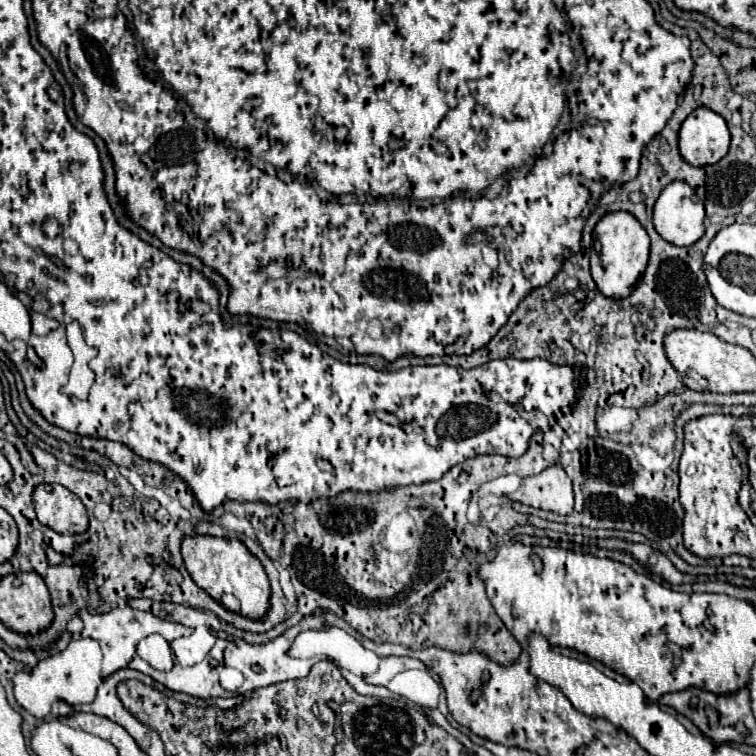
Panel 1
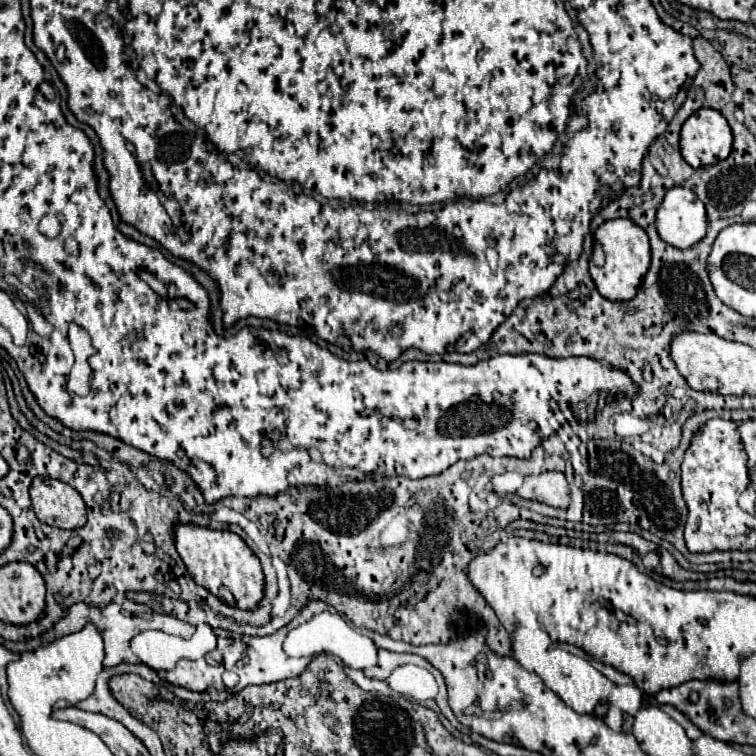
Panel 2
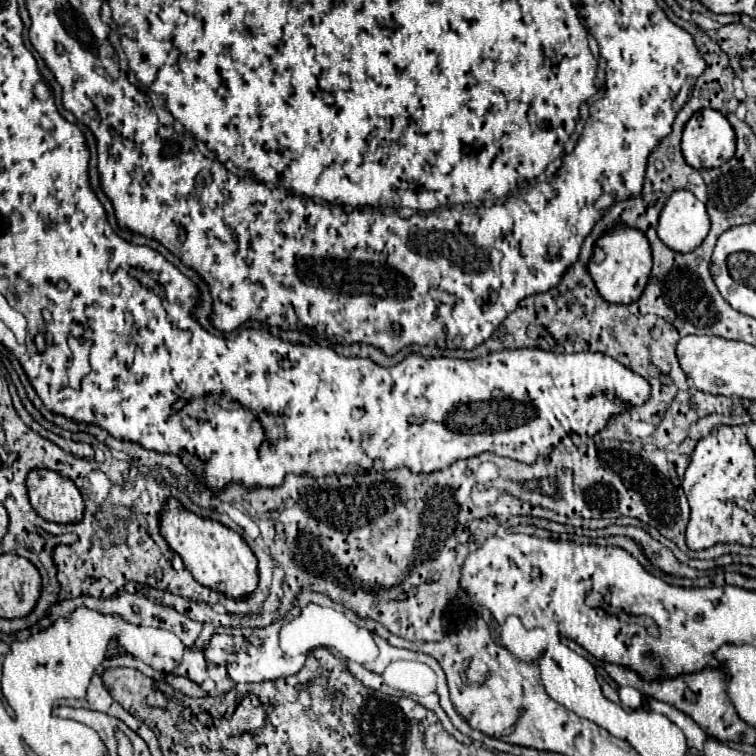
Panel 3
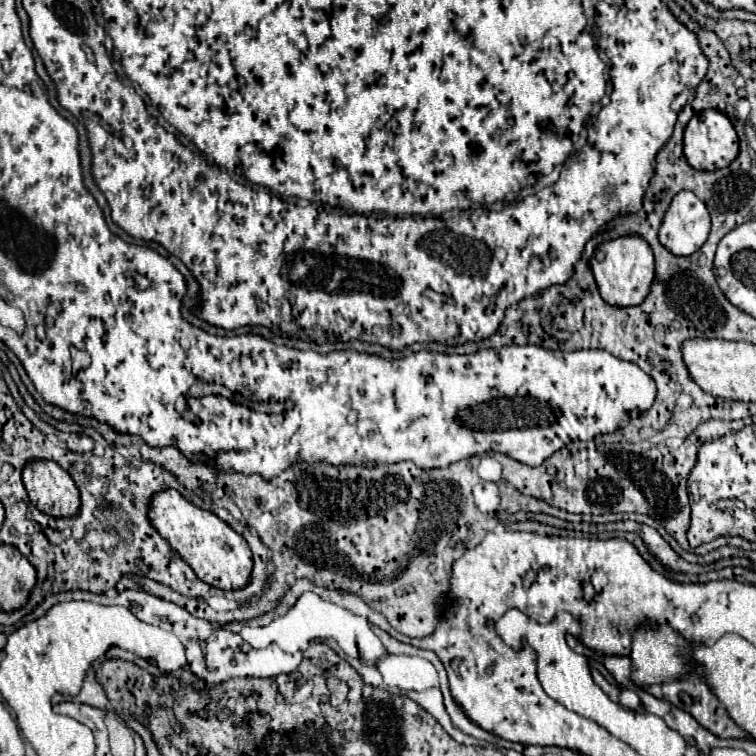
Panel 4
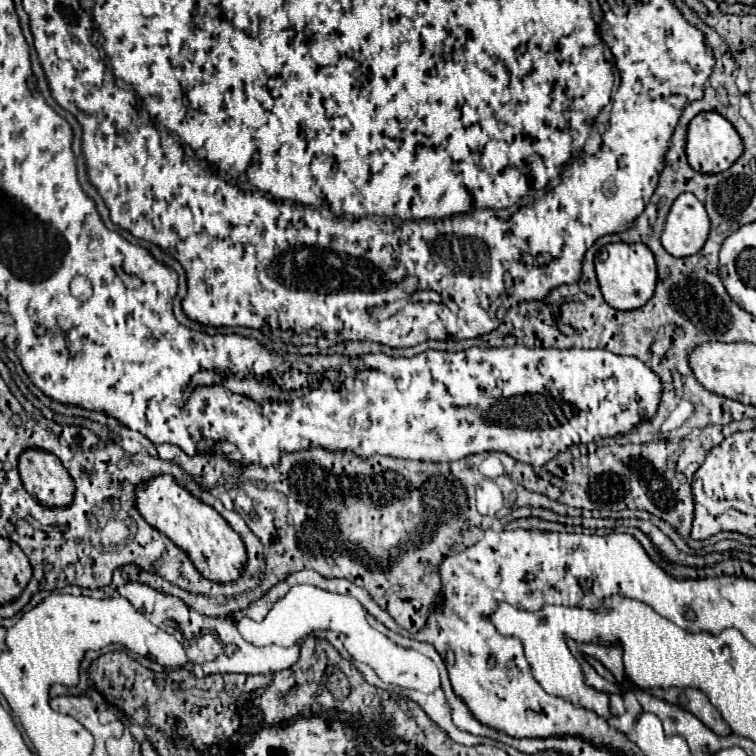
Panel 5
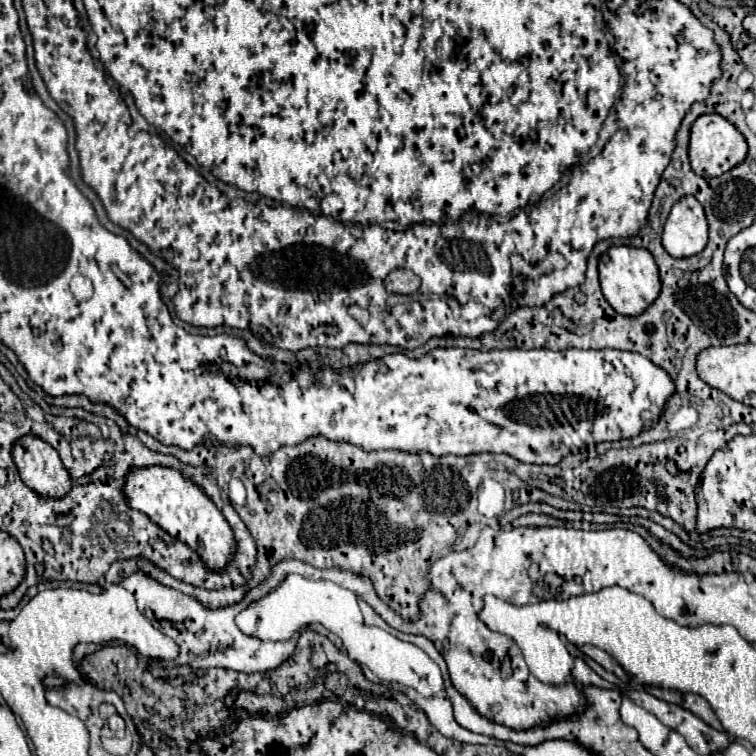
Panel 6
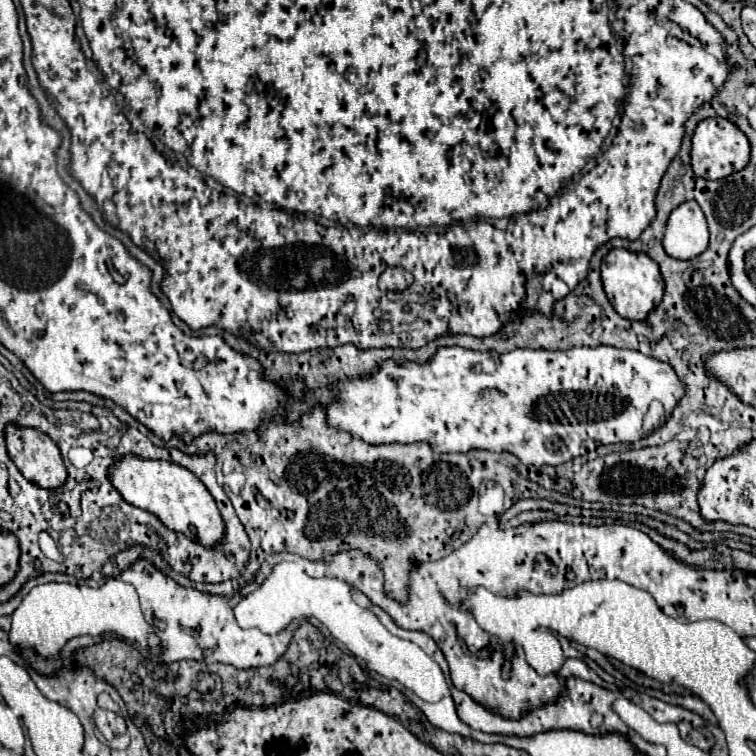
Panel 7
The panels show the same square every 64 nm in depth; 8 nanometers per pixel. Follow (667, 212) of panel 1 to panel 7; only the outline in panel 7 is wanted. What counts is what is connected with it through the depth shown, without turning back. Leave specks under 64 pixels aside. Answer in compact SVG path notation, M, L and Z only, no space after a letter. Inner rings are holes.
M690 200L680 204L668 218L664 250L676 260L692 260L708 248L708 226L700 206Z

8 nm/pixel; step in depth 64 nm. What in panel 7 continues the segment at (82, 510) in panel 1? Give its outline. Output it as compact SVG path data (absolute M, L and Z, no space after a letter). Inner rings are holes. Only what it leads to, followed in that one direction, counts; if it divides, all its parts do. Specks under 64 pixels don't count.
M10 422L4 430L4 436L6 436L6 448L8 448L12 462L18 466L18 470L28 480L40 484L42 488L58 488L60 484L64 484L64 480L68 476L66 466L64 466L58 446L54 444L54 440L48 434L44 434L36 428L26 428L26 426L18 426L18 424Z

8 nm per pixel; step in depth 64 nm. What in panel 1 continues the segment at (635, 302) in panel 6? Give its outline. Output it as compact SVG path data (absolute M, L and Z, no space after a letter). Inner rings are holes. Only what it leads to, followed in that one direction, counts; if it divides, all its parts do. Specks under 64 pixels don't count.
M610 212L594 228L594 238L602 244L602 252L592 252L590 270L598 290L614 300L632 294L638 278L644 274L650 258L650 238L640 222L628 212Z

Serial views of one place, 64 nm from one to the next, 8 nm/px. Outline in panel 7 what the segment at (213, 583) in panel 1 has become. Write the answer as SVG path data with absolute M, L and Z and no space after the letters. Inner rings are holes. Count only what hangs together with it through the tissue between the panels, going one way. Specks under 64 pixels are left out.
M136 454L120 456L110 468L110 482L122 498L138 508L156 514L168 528L188 538L212 546L224 536L224 522L206 486L184 466L170 460L146 460Z

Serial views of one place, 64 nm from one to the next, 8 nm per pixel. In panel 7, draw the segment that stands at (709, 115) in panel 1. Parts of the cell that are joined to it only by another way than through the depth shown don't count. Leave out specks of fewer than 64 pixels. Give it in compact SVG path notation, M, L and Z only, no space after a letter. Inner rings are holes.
M708 118L702 120L692 136L692 170L706 180L722 180L734 172L740 172L750 162L750 142L746 134L730 120Z

